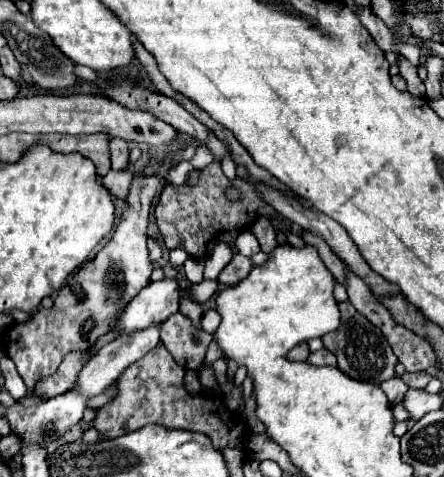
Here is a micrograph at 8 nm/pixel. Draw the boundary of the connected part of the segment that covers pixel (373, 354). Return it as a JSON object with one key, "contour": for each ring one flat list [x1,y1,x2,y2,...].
{"contour":[[340,302,340,314,342,314,342,324,338,330,328,332,322,336,324,346,336,354,338,358,338,368,348,374,354,380,360,382,374,382,380,384,384,380,390,380,396,376,394,368,398,364,390,344,386,342,386,338,382,336,380,328,376,328,372,322,368,322,366,316,362,316,358,310,354,310,354,306,350,302]]}

